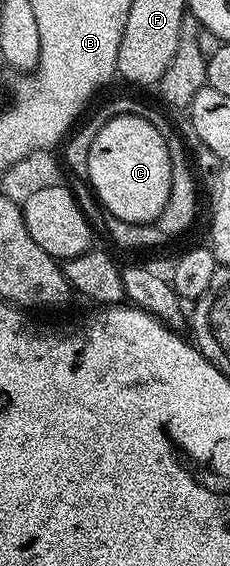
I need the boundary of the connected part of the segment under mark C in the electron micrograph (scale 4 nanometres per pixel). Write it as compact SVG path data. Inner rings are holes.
M120 115L105 121L88 155L85 179L94 187L105 211L126 222L153 224L170 193L168 146L145 115Z

